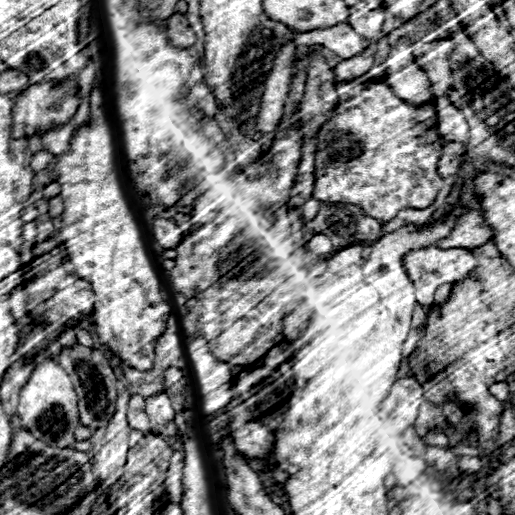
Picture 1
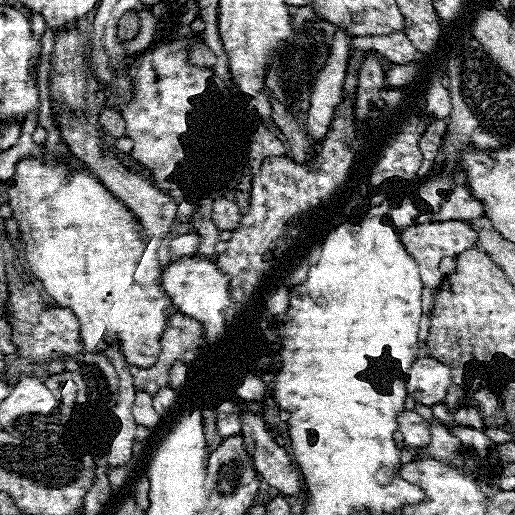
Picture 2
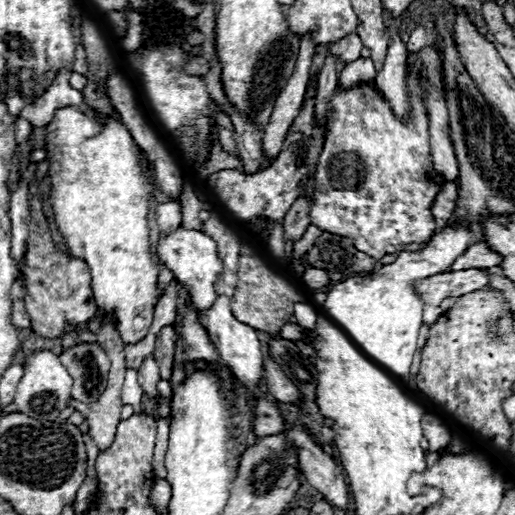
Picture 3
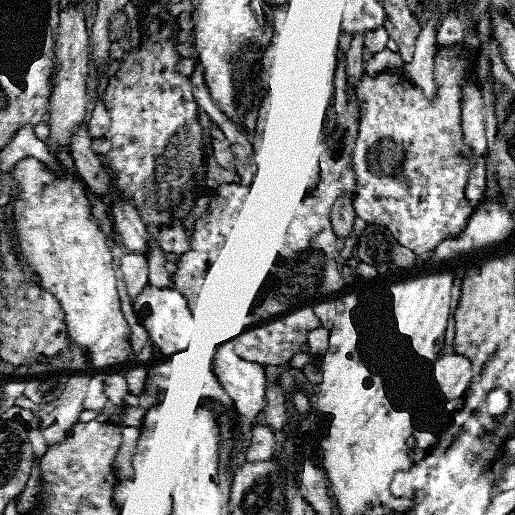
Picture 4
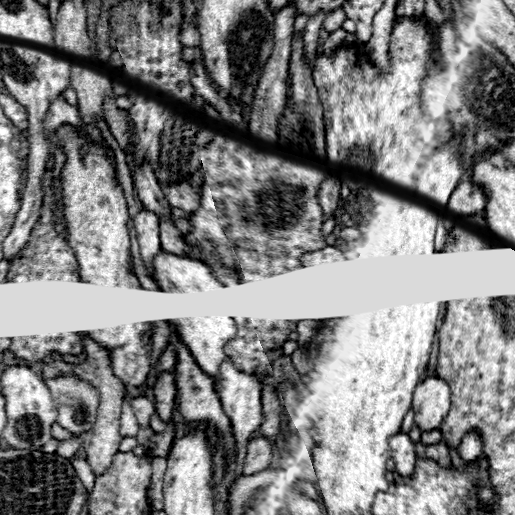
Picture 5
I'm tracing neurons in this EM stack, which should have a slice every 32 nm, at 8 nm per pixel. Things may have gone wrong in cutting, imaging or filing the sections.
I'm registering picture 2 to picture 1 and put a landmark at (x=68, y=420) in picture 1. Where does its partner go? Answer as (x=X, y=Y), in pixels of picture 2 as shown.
(x=64, y=406)

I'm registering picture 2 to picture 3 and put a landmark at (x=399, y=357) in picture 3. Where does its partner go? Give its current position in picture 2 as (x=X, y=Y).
(x=404, y=326)

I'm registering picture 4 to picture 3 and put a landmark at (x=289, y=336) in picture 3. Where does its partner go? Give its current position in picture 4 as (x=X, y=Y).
(x=298, y=365)

